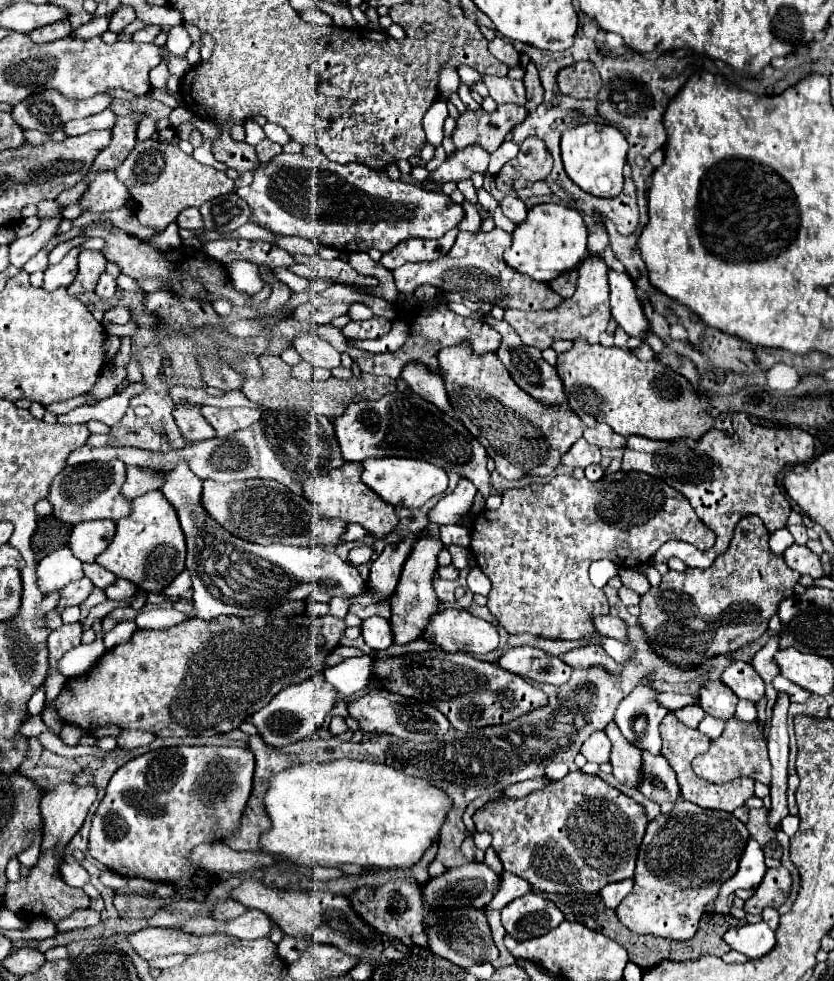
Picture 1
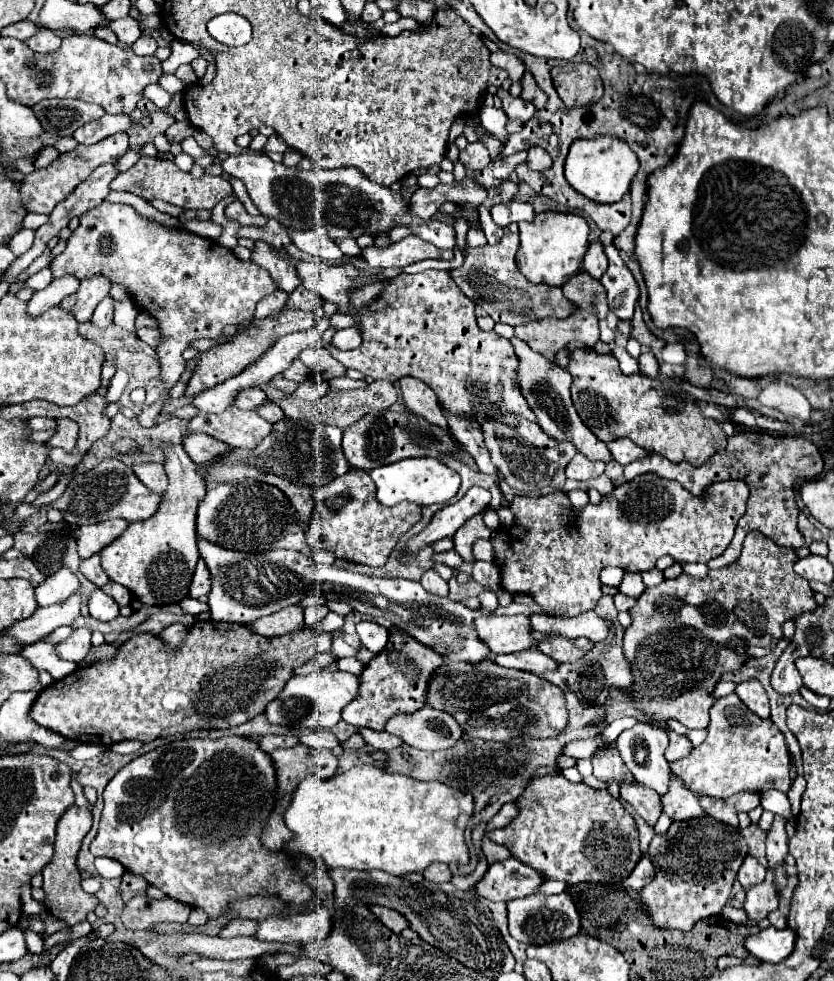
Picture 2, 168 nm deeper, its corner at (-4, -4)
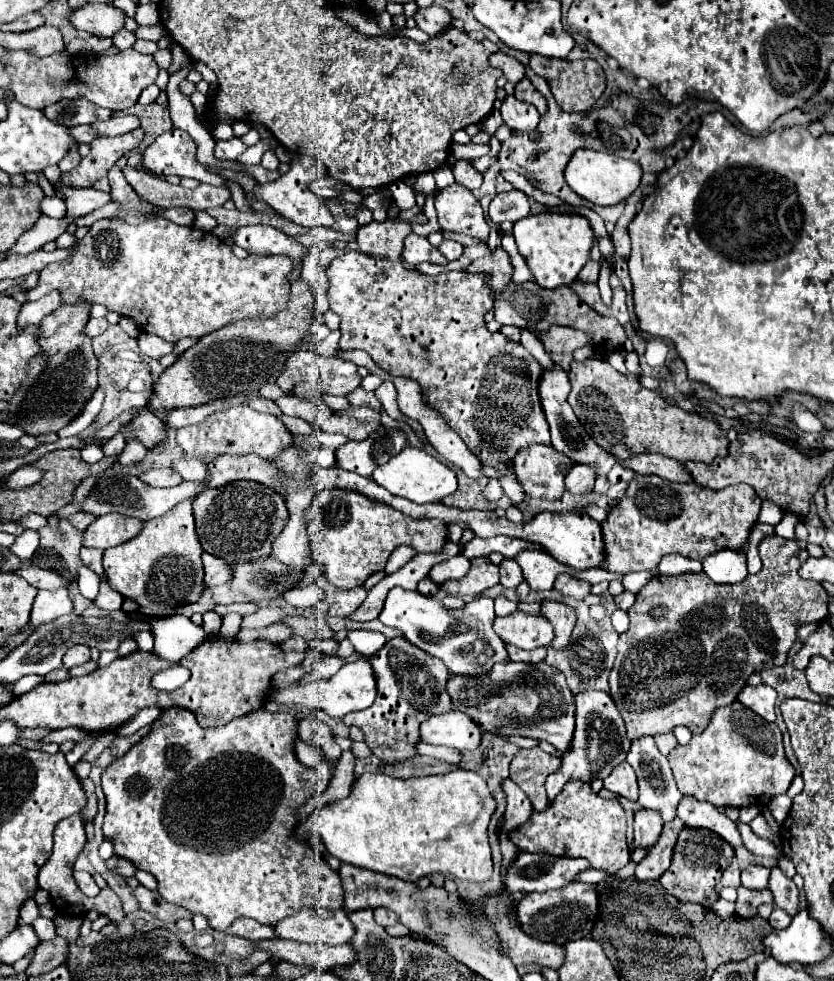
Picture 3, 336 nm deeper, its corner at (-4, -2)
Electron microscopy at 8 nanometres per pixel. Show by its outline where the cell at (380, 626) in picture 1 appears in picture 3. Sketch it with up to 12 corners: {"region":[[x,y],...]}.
{"region":[[349,631],[347,641],[371,657],[387,639],[375,631]]}

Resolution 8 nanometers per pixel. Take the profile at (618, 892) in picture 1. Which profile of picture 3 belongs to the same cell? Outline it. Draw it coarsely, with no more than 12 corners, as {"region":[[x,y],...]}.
{"region":[[679,817],[663,825],[659,845],[637,863],[637,879],[659,879],[669,869],[681,829]]}

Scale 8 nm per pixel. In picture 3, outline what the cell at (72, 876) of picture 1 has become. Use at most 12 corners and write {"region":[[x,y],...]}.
{"region":[[125,857],[107,859],[107,867],[123,877],[133,877],[137,867]]}

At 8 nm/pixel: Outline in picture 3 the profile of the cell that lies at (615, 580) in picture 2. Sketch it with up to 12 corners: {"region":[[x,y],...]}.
{"region":[[649,571],[627,573],[623,577],[625,591],[639,593],[651,581]]}

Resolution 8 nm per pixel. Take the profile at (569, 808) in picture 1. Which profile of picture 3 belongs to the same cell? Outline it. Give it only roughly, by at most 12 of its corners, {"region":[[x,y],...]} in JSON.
{"region":[[569,781],[511,837],[521,851],[629,863],[625,811]]}

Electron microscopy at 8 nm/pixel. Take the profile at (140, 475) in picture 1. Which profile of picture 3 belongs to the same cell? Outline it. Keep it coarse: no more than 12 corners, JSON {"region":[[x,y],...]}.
{"region":[[171,467],[149,469],[139,479],[151,487],[175,487],[183,481]]}

